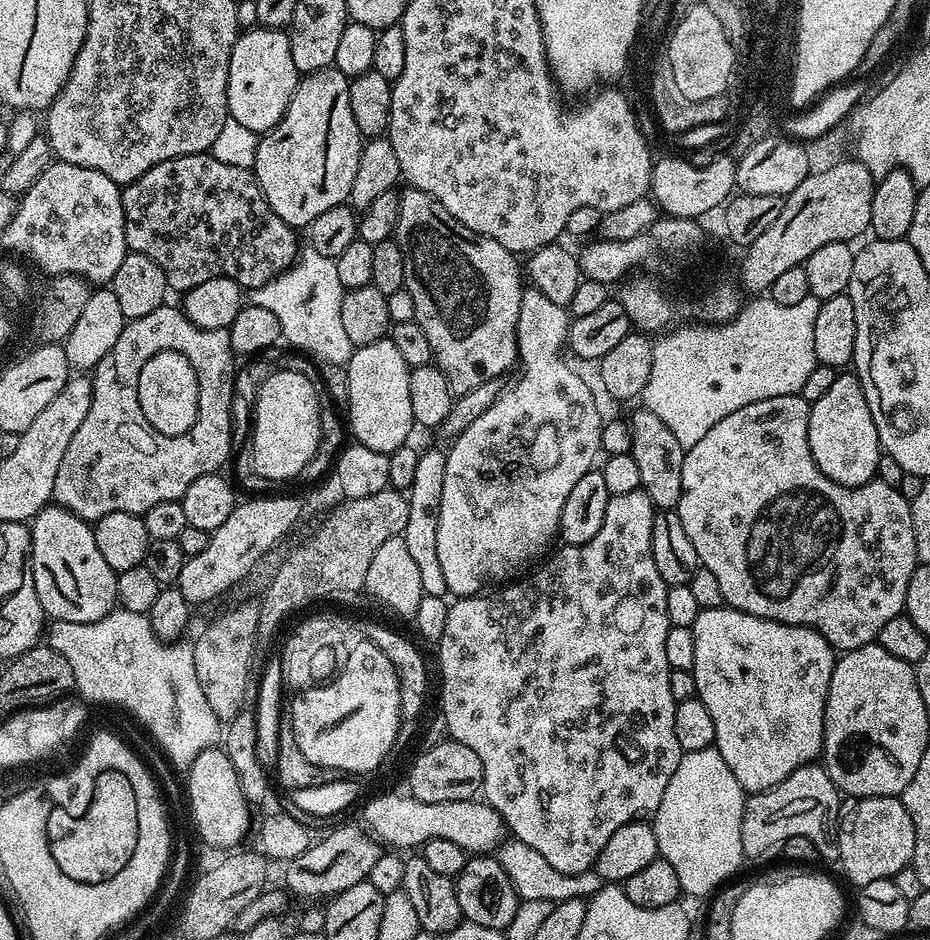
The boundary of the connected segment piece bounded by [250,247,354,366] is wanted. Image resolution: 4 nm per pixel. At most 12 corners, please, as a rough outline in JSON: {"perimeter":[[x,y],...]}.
{"perimeter":[[305,247],[251,303],[317,361],[347,365],[336,261]]}

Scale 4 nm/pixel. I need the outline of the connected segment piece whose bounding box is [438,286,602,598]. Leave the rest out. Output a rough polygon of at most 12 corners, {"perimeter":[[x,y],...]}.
{"perimeter":[[528,286],[524,373],[451,441],[453,597],[557,539],[601,451],[570,313]]}

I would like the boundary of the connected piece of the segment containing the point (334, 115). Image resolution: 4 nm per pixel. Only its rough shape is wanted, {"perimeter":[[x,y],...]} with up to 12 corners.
{"perimeter":[[307,73],[260,136],[256,181],[297,230],[351,197],[349,77]]}

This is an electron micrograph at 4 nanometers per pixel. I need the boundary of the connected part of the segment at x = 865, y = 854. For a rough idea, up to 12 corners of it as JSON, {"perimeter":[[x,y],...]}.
{"perimeter":[[865,796],[838,821],[853,886],[911,865],[903,799]]}

